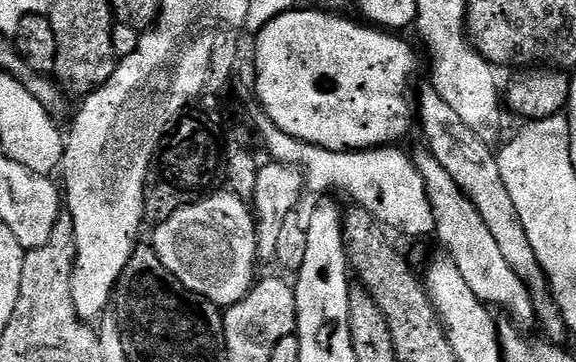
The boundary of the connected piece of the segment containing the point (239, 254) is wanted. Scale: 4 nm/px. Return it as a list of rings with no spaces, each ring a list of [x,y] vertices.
[[[229,191],[216,193],[207,195],[192,205],[186,205],[173,213],[162,225],[157,226],[153,230],[152,247],[158,252],[164,267],[168,267],[168,271],[172,271],[172,275],[176,275],[176,279],[180,279],[186,289],[199,293],[201,297],[207,297],[219,307],[229,307],[246,296],[255,284],[254,268],[260,264],[258,230],[255,214],[243,198]]]

